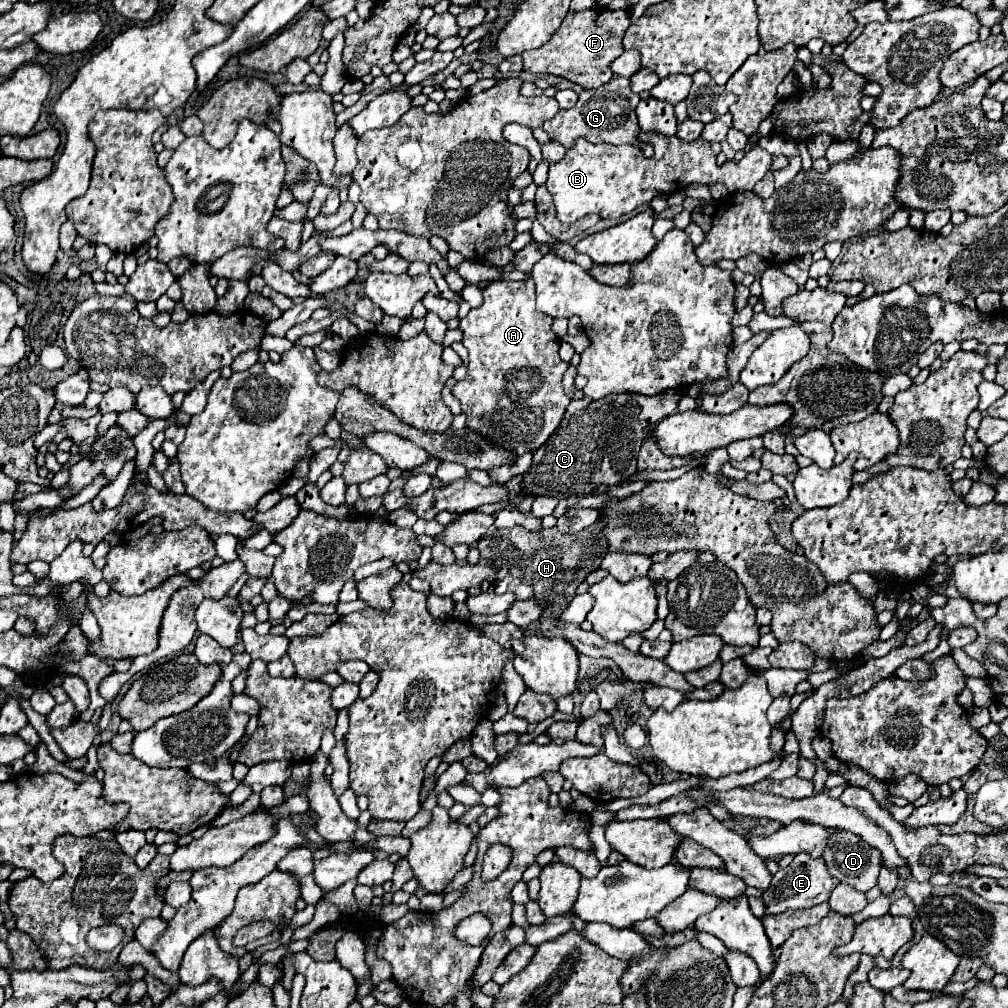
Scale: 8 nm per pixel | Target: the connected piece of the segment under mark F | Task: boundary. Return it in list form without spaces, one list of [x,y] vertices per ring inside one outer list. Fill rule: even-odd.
[[[588,9],[580,13],[568,13],[560,29],[546,45],[522,55],[524,71],[554,73],[578,83],[584,89],[598,89],[612,79],[612,71],[608,69],[608,65],[622,53],[622,37],[630,25],[628,17],[628,9]]]

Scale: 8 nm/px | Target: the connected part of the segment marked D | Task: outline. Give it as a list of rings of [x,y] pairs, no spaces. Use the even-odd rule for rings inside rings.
[[[836,831],[822,857],[832,877],[836,877],[840,883],[852,885],[860,893],[866,893],[878,883],[882,855],[854,833]]]

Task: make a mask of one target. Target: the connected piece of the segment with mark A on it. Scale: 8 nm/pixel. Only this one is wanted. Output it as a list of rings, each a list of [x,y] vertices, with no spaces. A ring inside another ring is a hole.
[[[532,279],[494,281],[482,291],[482,295],[484,303],[478,309],[470,309],[470,313],[460,319],[460,329],[464,331],[462,343],[468,349],[468,375],[452,387],[452,393],[460,401],[470,429],[480,431],[518,455],[532,451],[532,447],[536,451],[554,433],[570,403],[562,389],[562,375],[566,373],[568,363],[558,357],[560,339],[550,329],[552,317],[534,307],[536,291]]]

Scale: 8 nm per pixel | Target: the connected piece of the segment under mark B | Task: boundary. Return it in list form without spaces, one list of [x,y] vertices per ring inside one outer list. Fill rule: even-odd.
[[[640,133],[640,137],[656,145],[656,155],[644,157],[644,153],[634,145],[614,147],[602,143],[590,149],[588,141],[576,141],[572,151],[566,151],[562,161],[550,165],[546,187],[554,199],[560,221],[572,223],[588,213],[596,213],[602,219],[618,219],[652,201],[656,193],[674,193],[690,183],[722,183],[730,193],[750,191],[772,169],[772,155],[762,147],[746,151],[744,159],[738,163],[726,161],[718,167],[716,155],[704,139],[686,143],[678,137],[664,137],[658,133]]]

